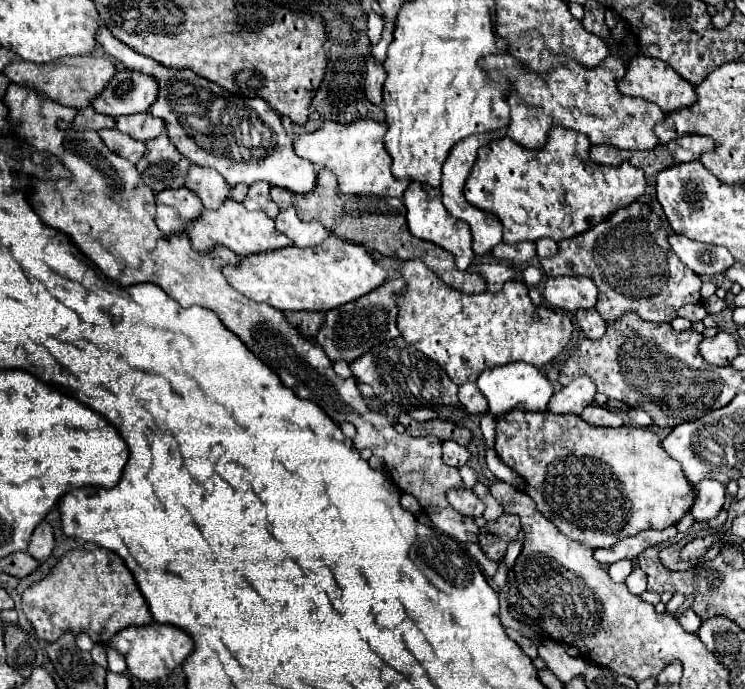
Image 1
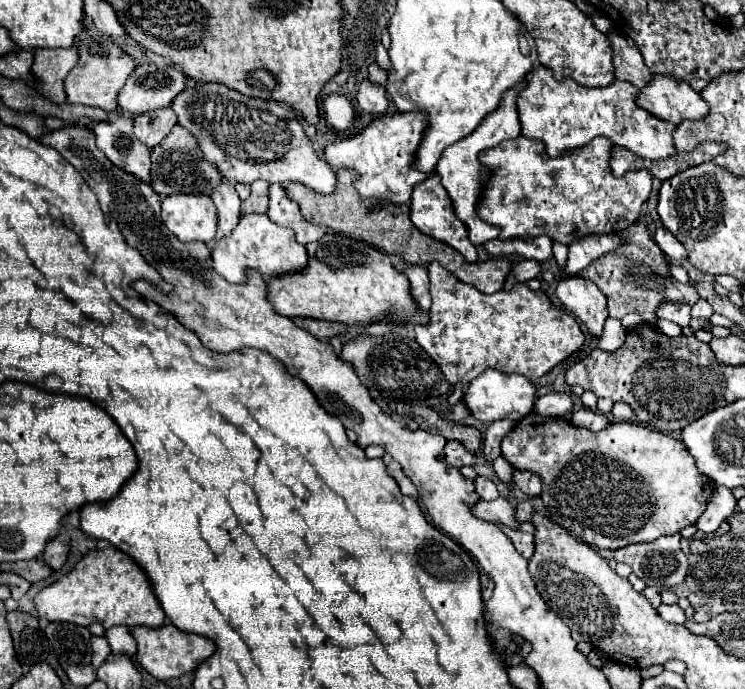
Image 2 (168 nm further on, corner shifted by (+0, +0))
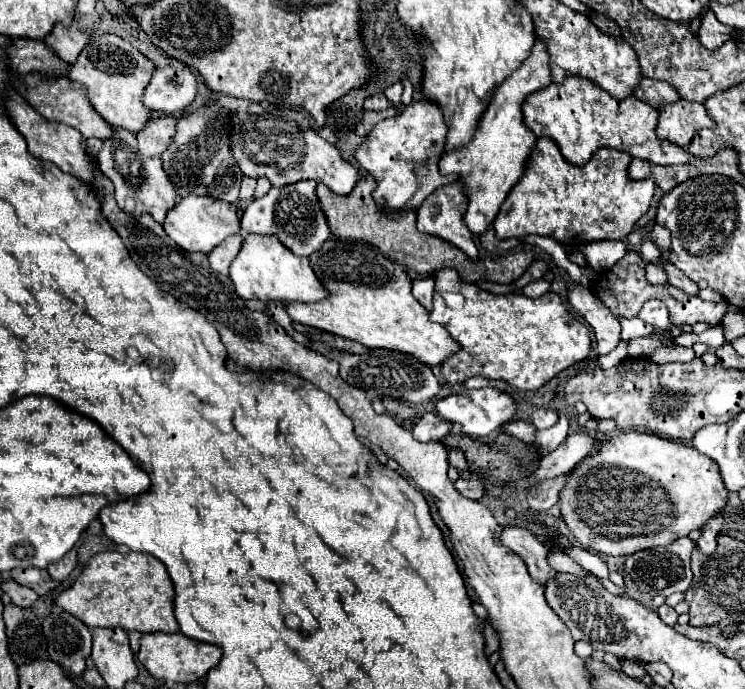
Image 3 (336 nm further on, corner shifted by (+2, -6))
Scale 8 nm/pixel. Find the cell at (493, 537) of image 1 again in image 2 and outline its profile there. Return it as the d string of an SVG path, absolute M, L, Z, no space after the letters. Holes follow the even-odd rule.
M525 500L525 502L519 502L517 508L515 508L515 520L517 522L527 522L531 520L531 514L533 514L533 504L531 500Z

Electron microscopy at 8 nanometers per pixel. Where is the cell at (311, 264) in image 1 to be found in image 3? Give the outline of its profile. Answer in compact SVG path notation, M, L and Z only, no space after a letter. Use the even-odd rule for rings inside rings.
M327 240L319 250L319 280L331 292L325 302L285 306L293 322L321 328L335 336L355 340L367 348L385 348L413 356L429 368L439 368L461 346L441 324L429 320L427 310L413 298L413 278L407 270L379 254L377 248L353 240Z

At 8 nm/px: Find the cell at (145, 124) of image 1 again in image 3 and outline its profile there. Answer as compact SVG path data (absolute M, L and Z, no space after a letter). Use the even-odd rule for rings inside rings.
M167 114L153 116L149 126L137 134L139 150L145 156L161 156L175 138L175 118Z

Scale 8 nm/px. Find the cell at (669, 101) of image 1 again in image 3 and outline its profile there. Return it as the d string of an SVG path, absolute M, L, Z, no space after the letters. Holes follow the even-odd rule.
M681 100L675 102L673 106L661 106L657 136L687 150L695 132L713 126L715 122L707 116L705 106L697 106L697 102Z

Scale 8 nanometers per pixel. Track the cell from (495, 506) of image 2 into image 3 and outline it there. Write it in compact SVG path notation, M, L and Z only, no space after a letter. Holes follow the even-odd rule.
M505 526L501 534L501 542L503 546L507 546L509 550L513 550L525 560L529 574L537 584L545 586L547 582L555 580L557 572L547 562L549 550L529 530L517 528L517 526Z

